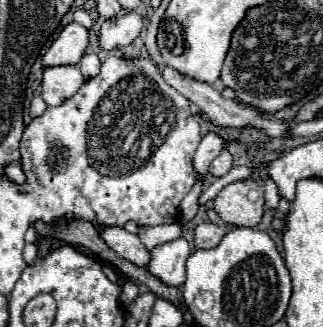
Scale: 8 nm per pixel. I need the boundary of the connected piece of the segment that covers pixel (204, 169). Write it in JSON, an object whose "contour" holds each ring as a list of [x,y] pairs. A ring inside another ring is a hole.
{"contour":[[[208,133],[202,137],[200,141],[200,147],[194,155],[194,171],[196,171],[196,177],[204,179],[208,175],[208,167],[212,163],[212,159],[216,159],[216,155],[224,149],[224,141],[220,135],[216,133]]]}

